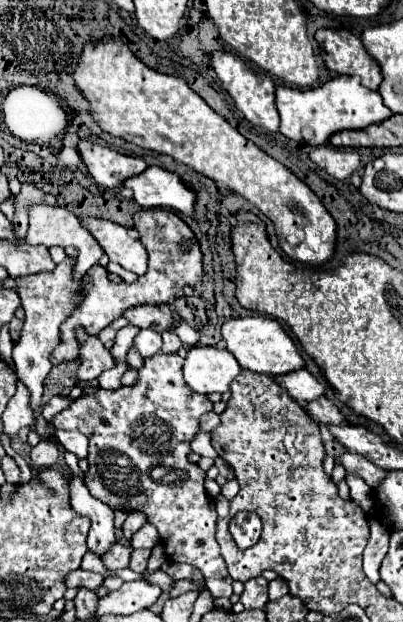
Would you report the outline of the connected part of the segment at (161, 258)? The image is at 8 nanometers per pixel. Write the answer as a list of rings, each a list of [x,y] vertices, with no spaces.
[[[142,209],[134,215],[134,229],[148,249],[148,271],[134,283],[114,283],[102,265],[94,265],[92,269],[88,269],[80,283],[82,289],[86,289],[86,295],[76,303],[74,311],[62,323],[60,343],[50,355],[52,365],[60,365],[62,361],[72,361],[78,357],[78,341],[74,337],[76,325],[84,325],[90,335],[98,335],[98,331],[102,331],[122,315],[122,309],[136,305],[168,305],[172,299],[182,295],[184,287],[196,287],[202,283],[204,263],[200,243],[194,237],[192,229],[176,213],[168,209]]]

